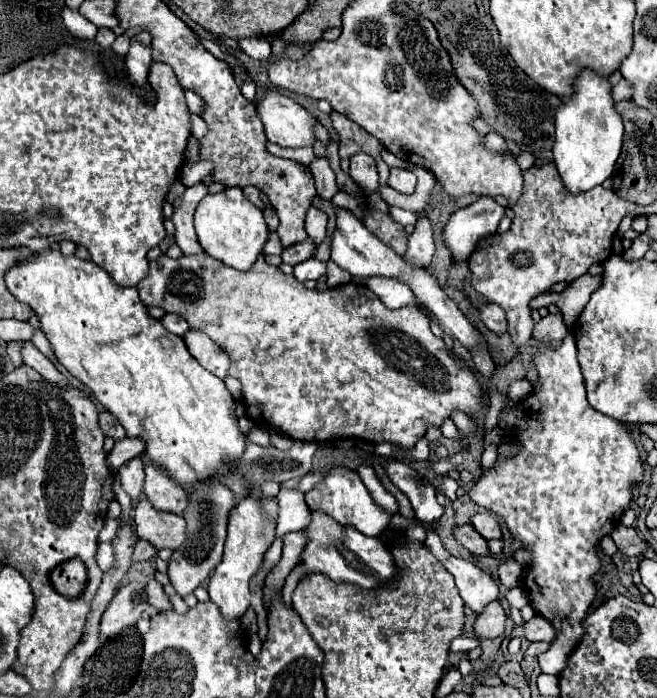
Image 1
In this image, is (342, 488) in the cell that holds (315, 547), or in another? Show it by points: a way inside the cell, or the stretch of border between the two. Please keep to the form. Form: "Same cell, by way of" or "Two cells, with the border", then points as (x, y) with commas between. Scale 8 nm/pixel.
Two cells, with the border (312, 511), (322, 511), (325, 512), (325, 515), (334, 518), (336, 522), (352, 524), (354, 528), (365, 536), (371, 536), (371, 538), (379, 537)

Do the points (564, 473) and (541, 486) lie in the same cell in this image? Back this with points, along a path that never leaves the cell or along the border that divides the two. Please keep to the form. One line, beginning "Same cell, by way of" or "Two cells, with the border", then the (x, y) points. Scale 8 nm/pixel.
Same cell, by way of (553, 483)

